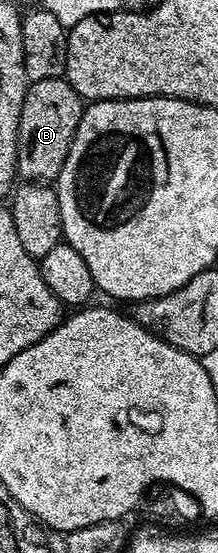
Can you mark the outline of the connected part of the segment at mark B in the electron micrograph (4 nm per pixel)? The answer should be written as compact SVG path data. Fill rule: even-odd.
M64 78L33 80L20 101L21 116L18 126L18 162L16 171L24 182L52 182L66 162L78 122L86 104Z

